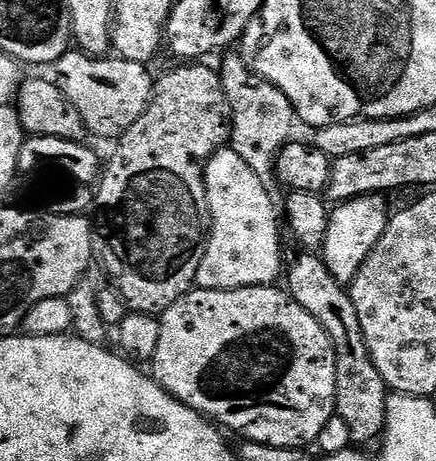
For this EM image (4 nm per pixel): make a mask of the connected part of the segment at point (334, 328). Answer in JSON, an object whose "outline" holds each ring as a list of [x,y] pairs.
{"outline":[[[315,253],[299,254],[303,255],[297,256],[292,263],[290,260],[289,266],[286,268],[287,283],[285,282],[285,287],[297,301],[297,305],[301,305],[301,309],[305,309],[305,313],[312,315],[322,325],[333,345],[335,368],[337,369],[337,393],[335,394],[337,416],[348,425],[352,444],[367,445],[363,443],[371,443],[374,439],[376,442],[382,436],[383,428],[387,426],[389,388],[381,377],[381,373],[377,373],[377,365],[373,365],[373,357],[365,345],[365,337],[361,333],[361,320],[357,317],[357,305],[353,305],[350,290],[344,284],[339,283],[337,277],[333,277],[333,273],[329,273],[326,259]]]}

